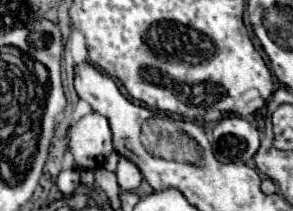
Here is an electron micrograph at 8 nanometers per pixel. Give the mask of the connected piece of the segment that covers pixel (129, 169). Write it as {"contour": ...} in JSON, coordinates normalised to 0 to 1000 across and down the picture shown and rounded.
{"contour":[[[406,739],[406,777],[399,777],[392,825],[399,825],[406,882],[413,882],[420,900],[454,910],[454,900],[468,900],[474,872],[481,872],[481,815],[474,815],[474,796],[468,796],[447,758],[433,758],[427,739]]]}

